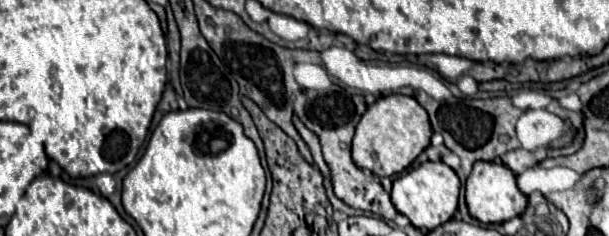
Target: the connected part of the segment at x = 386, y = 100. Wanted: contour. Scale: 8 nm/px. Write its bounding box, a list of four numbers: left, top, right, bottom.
[351,94,431,176]

